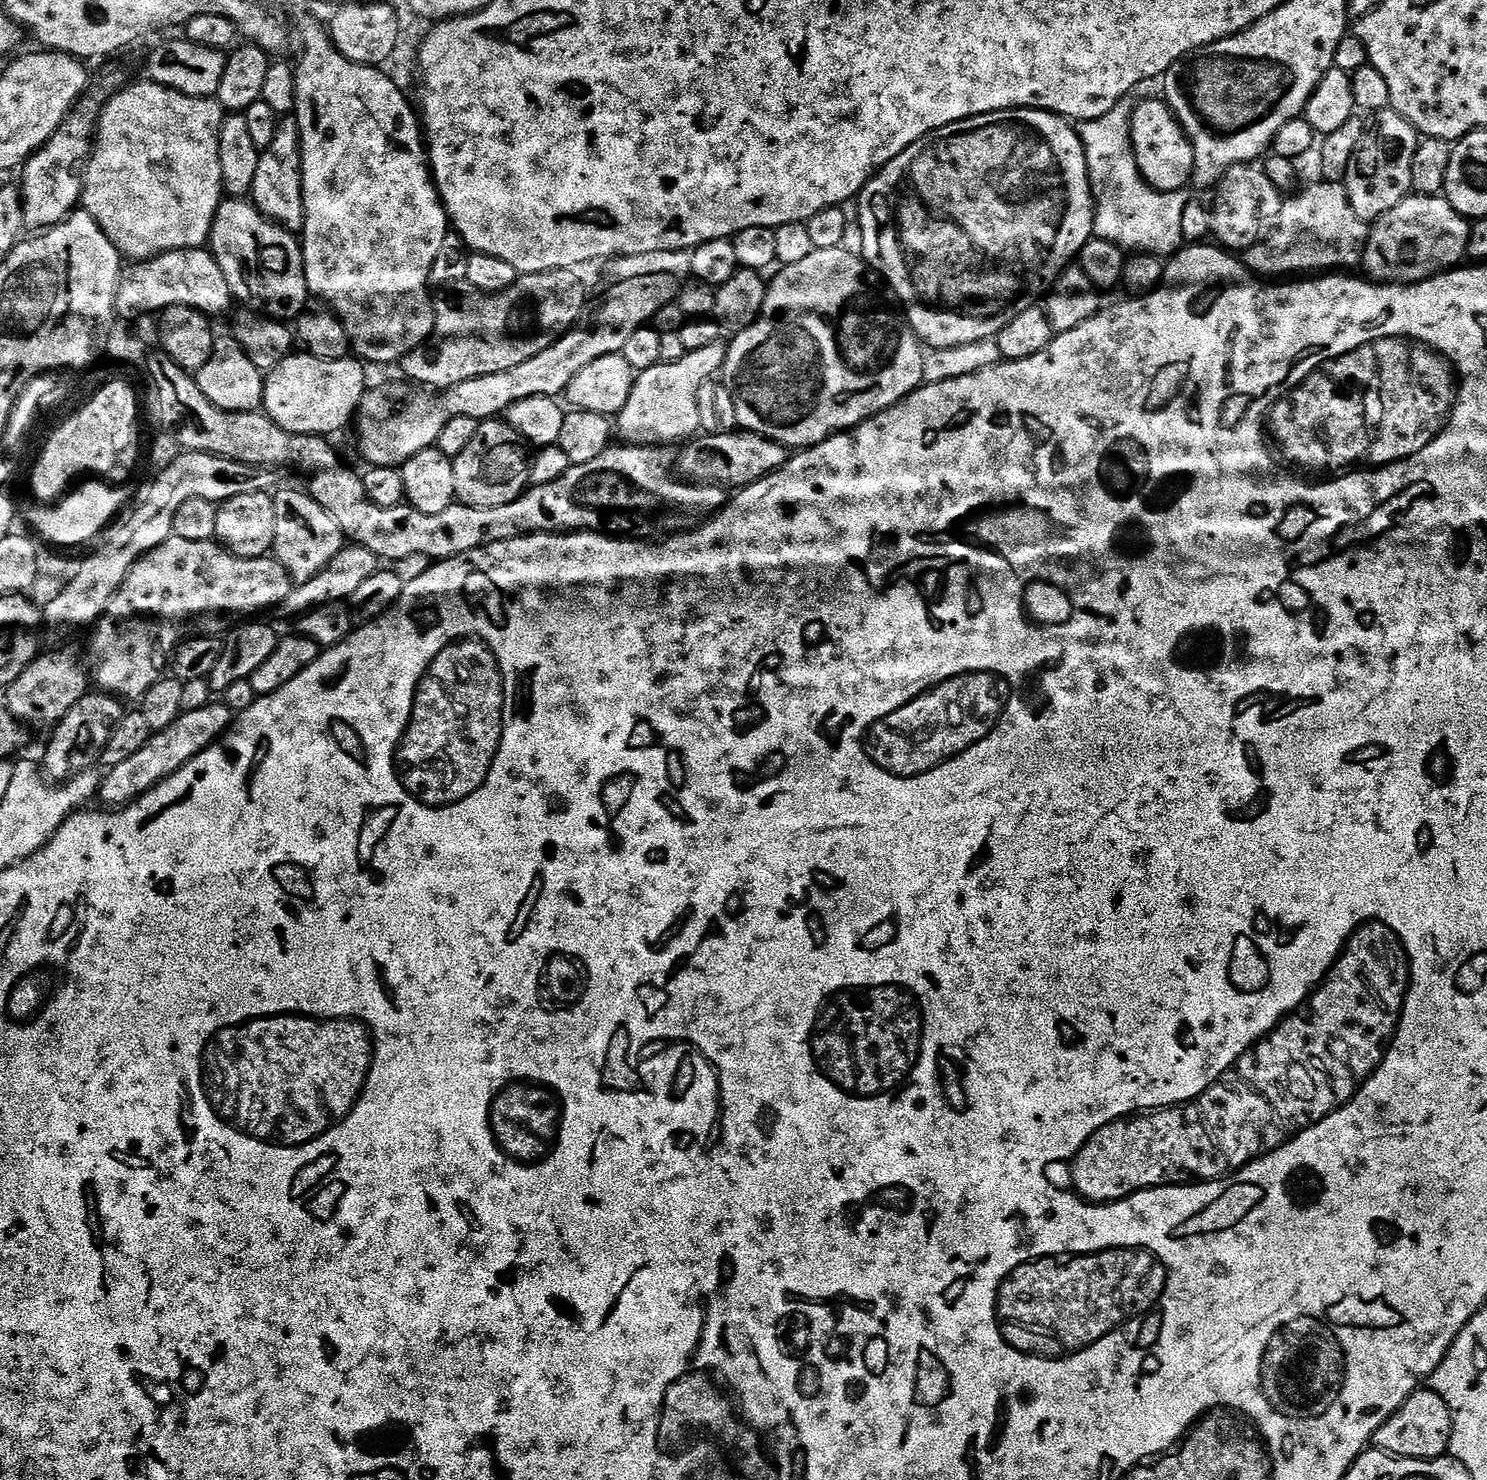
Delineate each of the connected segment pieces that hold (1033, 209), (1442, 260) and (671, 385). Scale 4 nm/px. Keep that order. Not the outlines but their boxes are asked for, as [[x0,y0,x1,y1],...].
[[891,108,1093,349],[1362,194,1471,284],[618,339,728,446]]

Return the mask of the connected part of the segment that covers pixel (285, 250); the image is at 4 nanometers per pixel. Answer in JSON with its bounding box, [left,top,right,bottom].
[210,198,310,322]

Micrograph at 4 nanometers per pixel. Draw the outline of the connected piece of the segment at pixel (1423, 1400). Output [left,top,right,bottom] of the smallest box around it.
[1372,1390,1452,1460]

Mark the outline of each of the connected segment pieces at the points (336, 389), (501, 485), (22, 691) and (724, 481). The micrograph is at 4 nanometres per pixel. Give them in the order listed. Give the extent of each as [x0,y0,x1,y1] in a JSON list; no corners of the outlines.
[[262,350,366,438],[452,419,530,508],[4,648,90,730],[674,430,790,490]]

